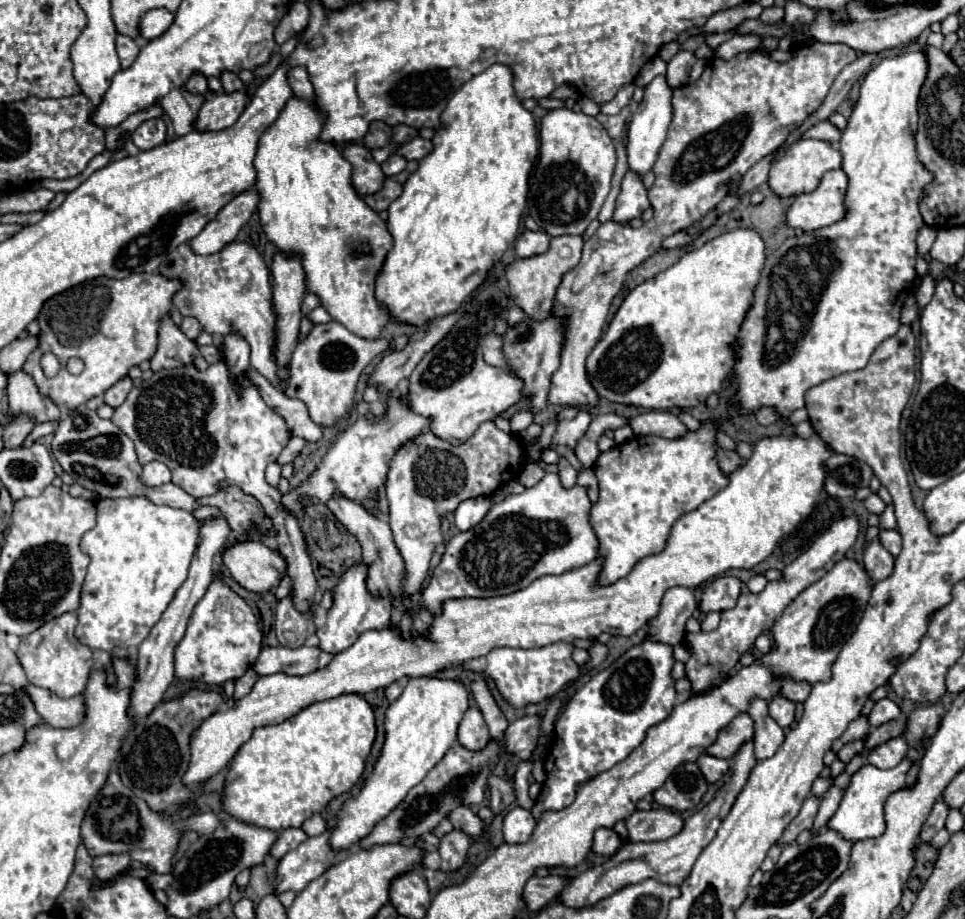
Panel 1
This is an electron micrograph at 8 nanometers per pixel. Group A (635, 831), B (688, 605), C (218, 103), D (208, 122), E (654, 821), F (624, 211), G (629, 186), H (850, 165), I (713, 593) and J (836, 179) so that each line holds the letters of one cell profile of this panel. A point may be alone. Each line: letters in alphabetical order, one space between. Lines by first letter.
A E
B
C D
F G
H
I
J

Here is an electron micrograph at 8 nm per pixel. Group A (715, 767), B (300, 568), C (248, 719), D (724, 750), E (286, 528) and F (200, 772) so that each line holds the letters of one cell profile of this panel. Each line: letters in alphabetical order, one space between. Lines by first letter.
A
B E
C F
D

